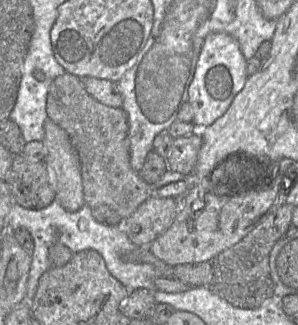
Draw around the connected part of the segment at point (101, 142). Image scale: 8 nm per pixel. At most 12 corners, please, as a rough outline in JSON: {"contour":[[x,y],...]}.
{"contour":[[66,71],[46,112],[78,154],[86,205],[122,219],[153,196],[128,116]]}

